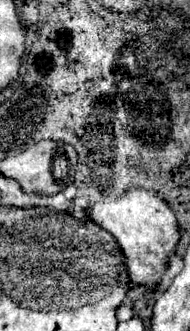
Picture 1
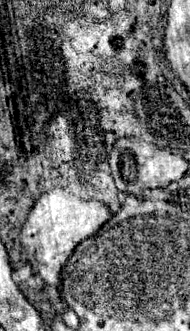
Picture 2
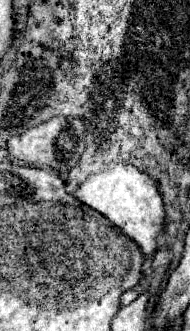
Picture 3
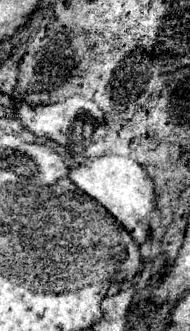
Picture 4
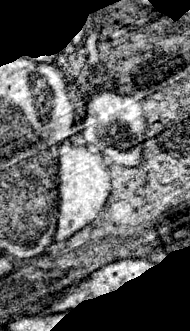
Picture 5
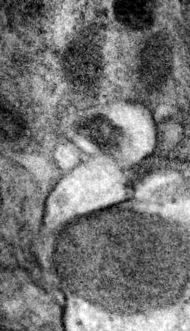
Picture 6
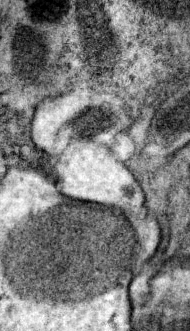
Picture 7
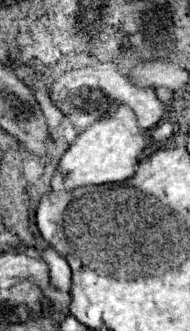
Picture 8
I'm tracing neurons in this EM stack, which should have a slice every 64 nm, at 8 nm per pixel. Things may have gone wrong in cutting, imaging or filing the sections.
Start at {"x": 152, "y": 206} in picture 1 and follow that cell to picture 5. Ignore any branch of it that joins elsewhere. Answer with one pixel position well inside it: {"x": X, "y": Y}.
{"x": 84, "y": 186}

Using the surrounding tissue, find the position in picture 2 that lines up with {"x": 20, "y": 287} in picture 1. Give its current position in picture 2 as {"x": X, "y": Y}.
{"x": 176, "y": 292}

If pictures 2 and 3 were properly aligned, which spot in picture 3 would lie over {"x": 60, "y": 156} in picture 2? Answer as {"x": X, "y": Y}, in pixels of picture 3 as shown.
{"x": 129, "y": 139}

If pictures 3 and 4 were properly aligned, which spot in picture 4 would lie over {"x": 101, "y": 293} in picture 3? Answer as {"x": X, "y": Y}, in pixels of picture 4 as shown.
{"x": 84, "y": 284}

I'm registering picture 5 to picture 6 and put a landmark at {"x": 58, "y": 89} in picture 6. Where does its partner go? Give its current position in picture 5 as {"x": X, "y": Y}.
{"x": 186, "y": 160}

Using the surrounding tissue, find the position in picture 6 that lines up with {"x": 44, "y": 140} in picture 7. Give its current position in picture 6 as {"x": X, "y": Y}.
{"x": 143, "y": 146}

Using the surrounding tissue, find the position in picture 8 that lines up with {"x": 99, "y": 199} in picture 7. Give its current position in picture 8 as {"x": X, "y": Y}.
{"x": 95, "y": 181}

